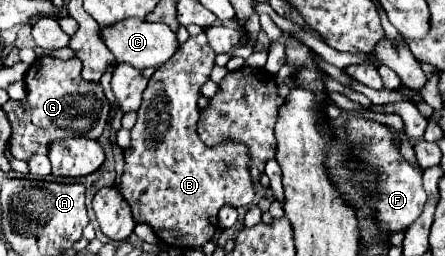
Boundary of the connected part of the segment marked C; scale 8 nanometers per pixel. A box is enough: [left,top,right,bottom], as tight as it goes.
[101,19,179,69]

